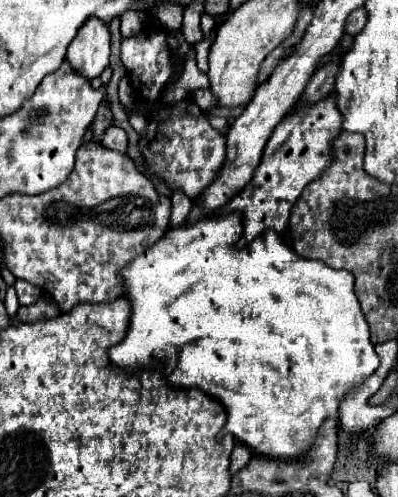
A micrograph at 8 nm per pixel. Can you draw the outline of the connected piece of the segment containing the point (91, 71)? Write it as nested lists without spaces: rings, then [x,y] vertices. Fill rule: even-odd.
[[[91,18],[79,28],[75,40],[69,44],[67,62],[79,76],[93,80],[109,66],[109,42],[109,28],[101,20]]]

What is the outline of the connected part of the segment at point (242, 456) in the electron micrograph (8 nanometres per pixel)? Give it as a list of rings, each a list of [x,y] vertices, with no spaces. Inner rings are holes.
[[[235,444],[233,454],[231,454],[229,472],[231,472],[231,474],[237,474],[249,460],[251,460],[251,450],[249,450],[245,444]]]

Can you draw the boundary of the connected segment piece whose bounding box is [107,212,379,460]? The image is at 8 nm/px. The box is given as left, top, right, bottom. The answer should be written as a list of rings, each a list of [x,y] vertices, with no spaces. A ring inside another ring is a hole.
[[[231,212],[225,216],[217,218],[207,218],[207,222],[213,222],[219,228],[219,234],[197,234],[197,224],[181,224],[179,228],[169,228],[161,240],[157,240],[151,248],[147,248],[143,254],[135,256],[123,270],[123,294],[131,302],[131,320],[125,338],[111,346],[107,350],[109,360],[121,368],[125,368],[129,374],[141,370],[141,368],[151,368],[151,366],[163,366],[163,376],[167,376],[167,384],[171,388],[197,388],[203,390],[205,394],[213,396],[219,400],[219,404],[227,412],[227,424],[223,426],[221,434],[233,434],[235,440],[245,442],[253,452],[261,456],[271,456],[271,458],[295,458],[305,448],[309,448],[311,440],[317,436],[321,424],[325,418],[333,416],[337,418],[337,408],[341,398],[353,388],[359,386],[367,376],[371,376],[377,366],[379,358],[375,356],[375,348],[369,340],[369,328],[367,320],[361,312],[359,300],[353,292],[353,274],[349,270],[335,270],[329,264],[321,260],[307,260],[295,254],[283,240],[281,244],[259,244],[259,252],[251,252],[249,248],[237,248],[235,244],[243,236],[243,220],[239,212]]]

